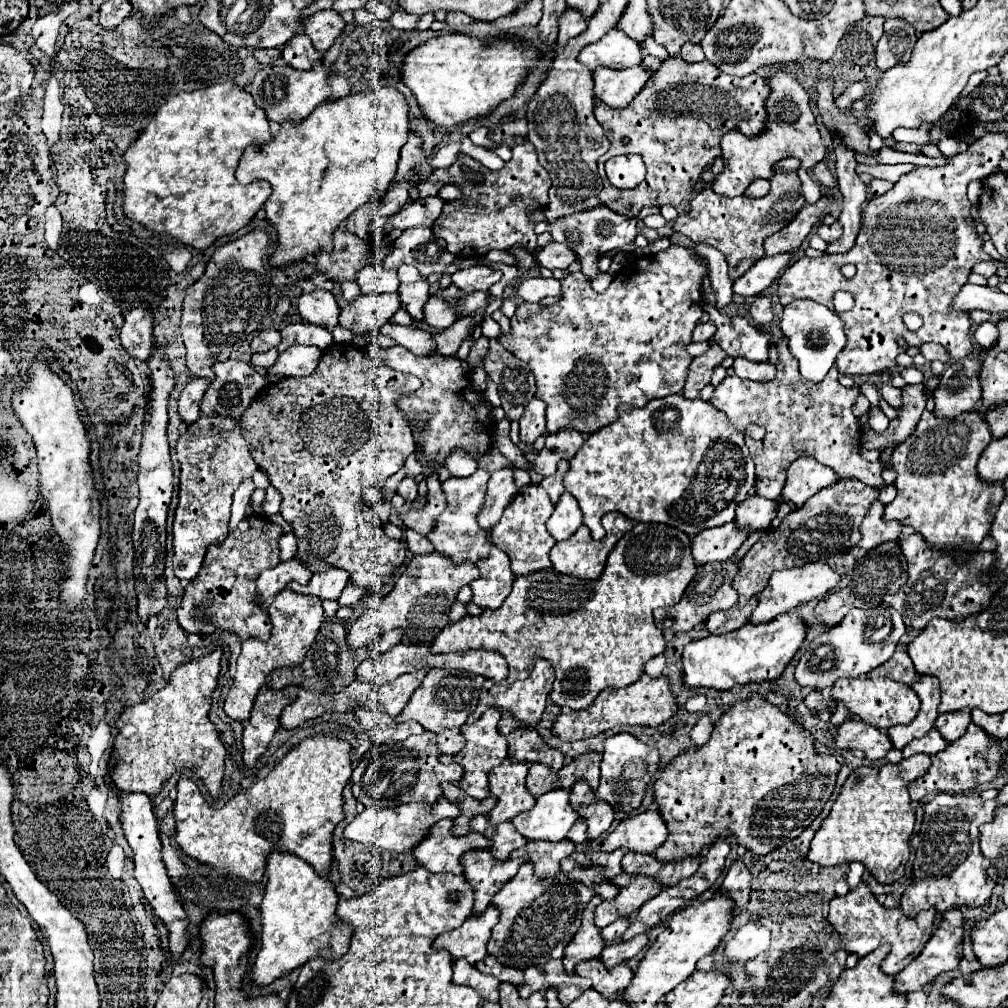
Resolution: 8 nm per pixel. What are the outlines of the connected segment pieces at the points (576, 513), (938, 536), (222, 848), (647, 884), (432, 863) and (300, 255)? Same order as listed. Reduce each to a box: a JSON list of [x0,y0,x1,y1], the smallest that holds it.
[[547,492,581,540],[883,410,1003,560],[173,734,353,884],[595,874,661,928],[413,820,491,874],[237,86,409,268]]

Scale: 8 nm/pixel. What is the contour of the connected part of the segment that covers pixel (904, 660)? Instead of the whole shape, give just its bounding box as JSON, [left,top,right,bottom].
[875,646,919,684]

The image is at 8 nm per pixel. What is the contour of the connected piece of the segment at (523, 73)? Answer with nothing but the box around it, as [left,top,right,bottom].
[401,32,537,126]

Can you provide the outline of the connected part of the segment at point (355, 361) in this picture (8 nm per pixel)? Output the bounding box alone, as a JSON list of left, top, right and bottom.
[241,344,421,594]

